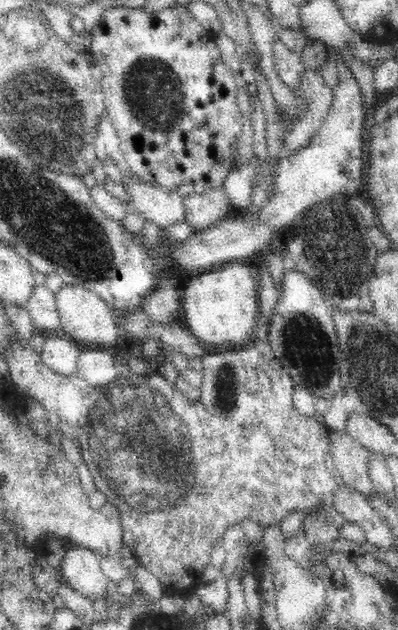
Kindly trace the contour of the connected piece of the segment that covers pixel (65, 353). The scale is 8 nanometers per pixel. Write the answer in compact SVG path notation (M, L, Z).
M45 334L41 359L60 375L74 375L77 372L77 360L82 354L80 346L60 334Z

